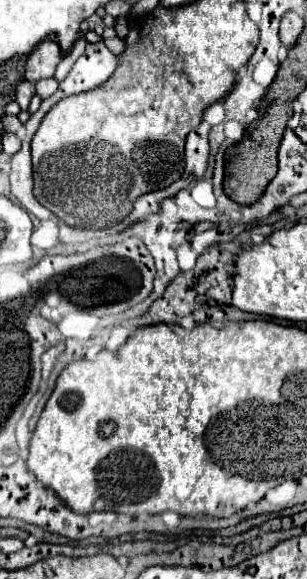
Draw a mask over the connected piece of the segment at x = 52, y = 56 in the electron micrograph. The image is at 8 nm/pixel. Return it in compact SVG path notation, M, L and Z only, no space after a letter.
M50 39L42 41L28 57L26 61L26 73L24 79L30 83L36 83L40 79L48 79L54 75L54 69L58 65L58 61L62 59L60 55L62 51L58 49L58 45Z

